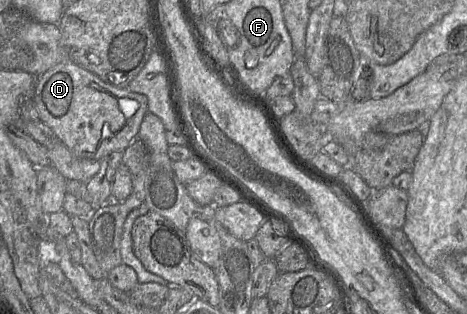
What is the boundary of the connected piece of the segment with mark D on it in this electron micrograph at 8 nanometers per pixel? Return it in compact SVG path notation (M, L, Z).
M63 61L36 77L32 100L38 111L39 120L47 125L79 160L100 161L113 152L123 152L138 139L140 125L148 112L148 99L145 95L106 83L94 73L70 61Z

